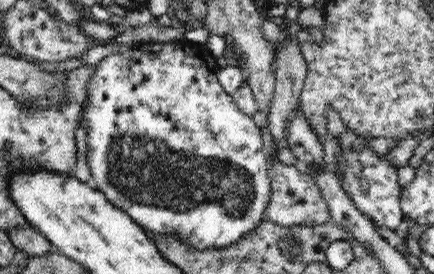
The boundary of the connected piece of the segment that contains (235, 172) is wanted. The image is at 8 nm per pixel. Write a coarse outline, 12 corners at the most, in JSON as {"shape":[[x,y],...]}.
{"shape":[[186,39],[88,81],[87,166],[142,229],[265,219],[261,128]]}

